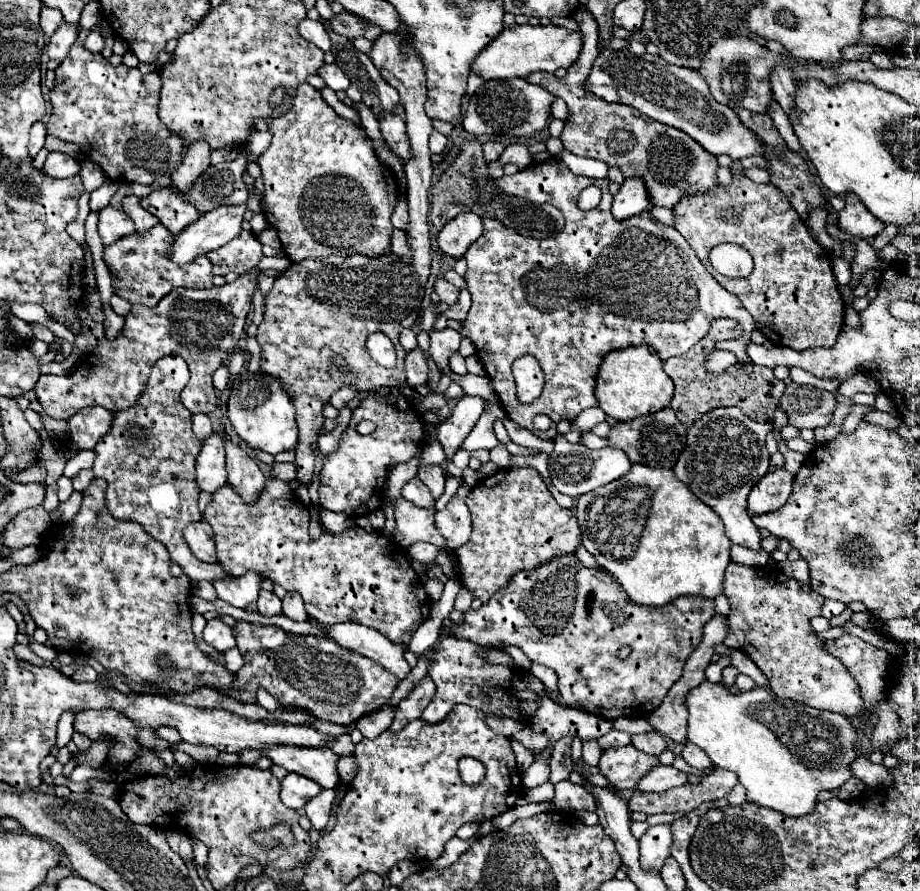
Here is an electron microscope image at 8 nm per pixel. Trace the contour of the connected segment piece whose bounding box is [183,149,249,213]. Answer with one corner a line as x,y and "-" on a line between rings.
241,149
237,159
211,165
199,183
183,197
195,205
199,213
213,211
219,205
243,205
249,199
249,191
241,179
241,173
249,165
247,151

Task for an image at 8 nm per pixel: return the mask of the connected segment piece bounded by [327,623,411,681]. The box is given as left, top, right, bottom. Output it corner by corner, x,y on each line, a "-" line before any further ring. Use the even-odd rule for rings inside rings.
337,623
329,627
327,637
335,639
341,647
353,649
381,663
399,681
407,679
407,675
411,673
409,663
403,659
403,651
407,649
407,643
399,647
399,643
391,643
385,635
381,635
373,627
365,627
361,623

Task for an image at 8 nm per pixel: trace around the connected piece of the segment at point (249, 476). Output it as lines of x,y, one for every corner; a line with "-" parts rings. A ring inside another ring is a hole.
225,431
221,433
227,453
227,483
249,503
259,495
259,489
263,489
265,477
257,467
255,459
239,443
235,443

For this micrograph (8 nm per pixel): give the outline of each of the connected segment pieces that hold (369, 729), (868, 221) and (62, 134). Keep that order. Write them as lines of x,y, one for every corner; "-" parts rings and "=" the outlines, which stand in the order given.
383,705
375,713
369,713
367,717
359,719
355,727
363,733
363,737
375,739
377,735
381,735
383,731
389,729
393,717
395,717
395,705
=
847,195
845,207
839,211
839,229
851,237
871,241
875,239
883,229
885,223
879,221
859,197
=
81,41
75,45
75,59
67,55
67,59
55,69
55,91
51,91
51,111
47,121
47,133
55,135
59,139
65,139
69,143
75,143
81,147
81,151
95,161
105,175
113,183
139,183
139,185
151,185
163,175
173,175
183,159
183,143
179,143
177,137
173,137
167,127
157,117
157,105
159,105
159,89
161,79
157,71
151,71
143,75
137,67
113,67
103,55
91,53
83,47

